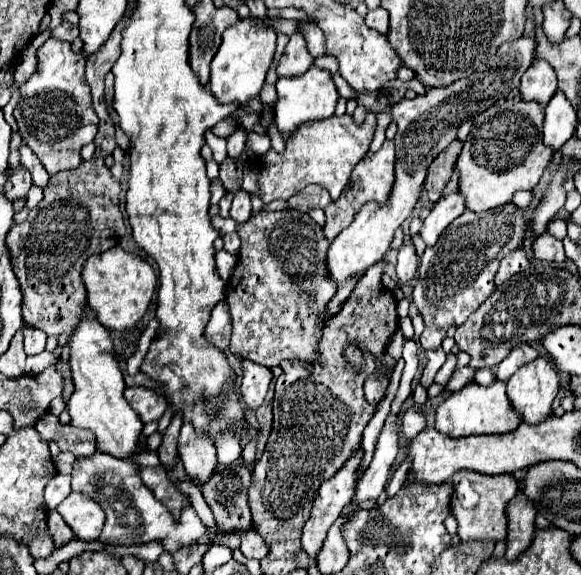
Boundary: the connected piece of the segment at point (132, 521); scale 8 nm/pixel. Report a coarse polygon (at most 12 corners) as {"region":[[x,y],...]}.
{"region":[[76,458],[72,490],[106,512],[100,542],[160,540],[168,554],[208,532],[194,506],[174,516],[134,464]]}

